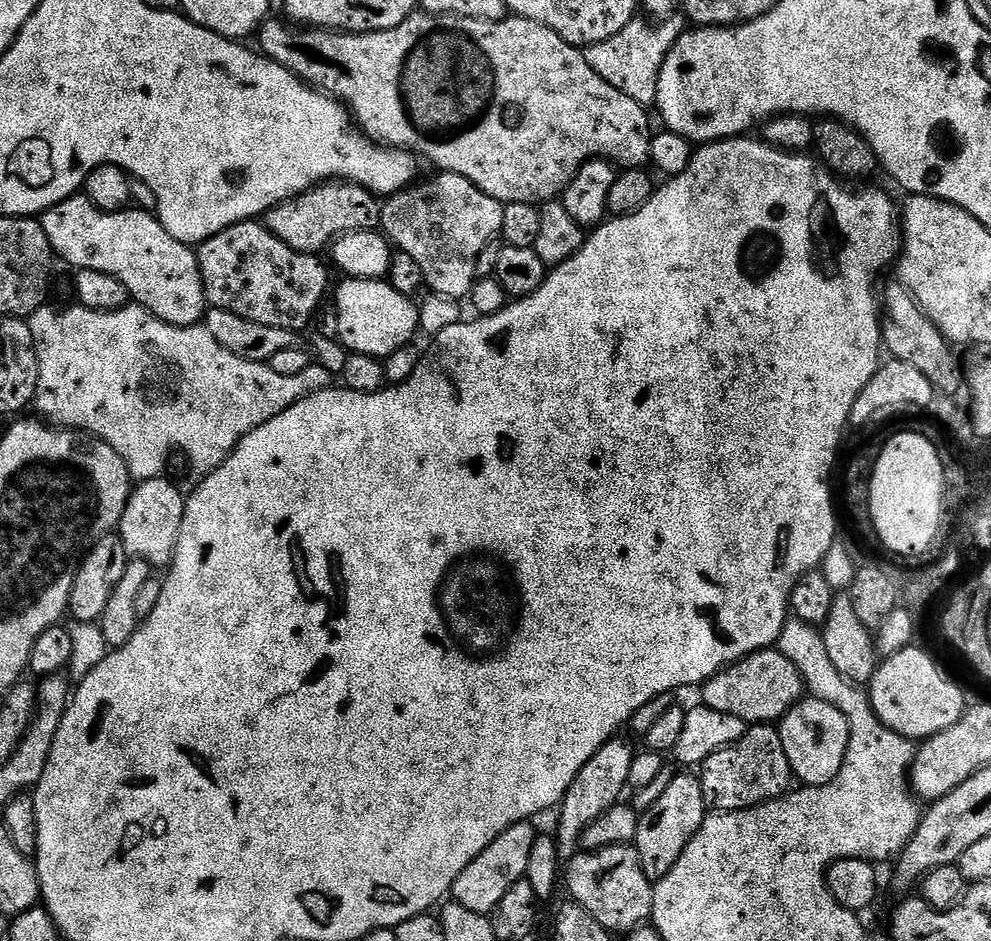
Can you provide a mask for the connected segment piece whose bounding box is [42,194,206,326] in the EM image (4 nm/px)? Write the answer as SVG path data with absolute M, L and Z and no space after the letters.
M77 194L43 213L42 223L53 253L59 259L61 256L66 263L73 264L73 269L102 270L102 274L118 278L118 282L126 286L129 297L162 322L170 322L174 326L200 324L206 316L206 301L195 251L189 245L178 242L178 238L171 236L151 211L148 211L149 213L132 211L103 212L94 207L87 196Z

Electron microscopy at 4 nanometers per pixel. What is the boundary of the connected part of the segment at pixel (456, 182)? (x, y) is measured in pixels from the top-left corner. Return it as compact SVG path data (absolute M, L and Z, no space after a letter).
M440 172L433 180L420 183L383 201L380 228L399 251L418 261L425 285L435 295L463 301L478 279L478 254L486 242L500 236L504 205L453 172Z

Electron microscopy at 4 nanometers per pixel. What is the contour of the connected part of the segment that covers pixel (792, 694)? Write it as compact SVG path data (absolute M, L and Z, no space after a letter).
M775 647L764 648L749 656L743 656L736 664L730 664L714 674L699 689L703 707L742 718L745 725L771 725L796 705L805 695L804 680L798 666L784 657Z

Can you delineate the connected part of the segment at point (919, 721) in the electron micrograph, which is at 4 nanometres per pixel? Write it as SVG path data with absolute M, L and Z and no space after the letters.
M919 646L881 659L866 691L876 717L891 732L913 742L923 742L954 726L966 711L963 690L936 665L935 658Z

